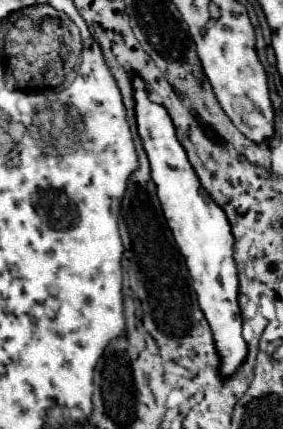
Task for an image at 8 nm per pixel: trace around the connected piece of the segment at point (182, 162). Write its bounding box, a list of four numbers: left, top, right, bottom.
[133,74,247,376]

